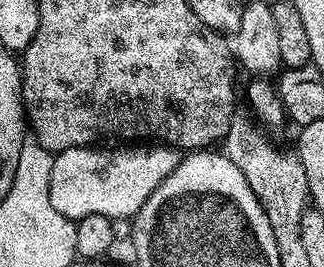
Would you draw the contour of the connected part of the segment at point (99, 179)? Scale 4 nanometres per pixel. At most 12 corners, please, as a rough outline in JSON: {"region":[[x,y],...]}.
{"region":[[85,147],[55,154],[50,203],[78,222],[131,219],[181,150]]}

